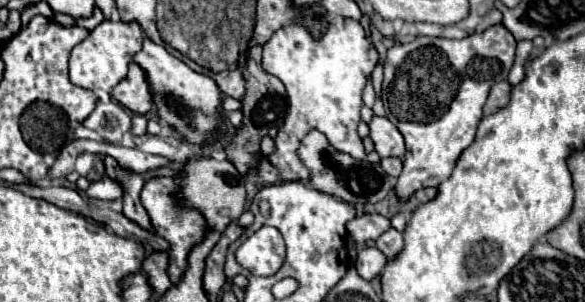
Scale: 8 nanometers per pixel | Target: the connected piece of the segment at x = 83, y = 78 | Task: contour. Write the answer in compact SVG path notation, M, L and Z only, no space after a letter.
M102 21L82 43L72 49L70 55L70 81L84 89L104 89L110 91L116 83L120 83L128 73L128 63L134 53L142 49L144 33L136 21Z

